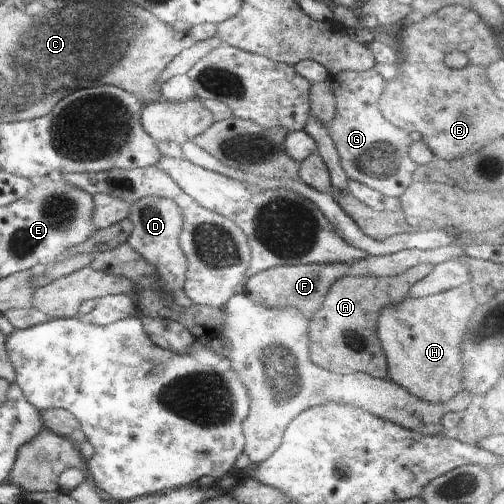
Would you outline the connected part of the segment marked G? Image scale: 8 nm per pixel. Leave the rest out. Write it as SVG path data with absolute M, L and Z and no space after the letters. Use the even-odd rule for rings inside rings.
M340 70L330 76L328 88L336 100L338 116L334 124L330 124L328 132L336 144L336 152L340 154L342 170L352 178L358 180L384 196L398 198L406 192L412 182L412 172L416 170L414 160L408 156L410 136L384 120L378 100L384 92L386 80L376 72L354 72L354 70Z

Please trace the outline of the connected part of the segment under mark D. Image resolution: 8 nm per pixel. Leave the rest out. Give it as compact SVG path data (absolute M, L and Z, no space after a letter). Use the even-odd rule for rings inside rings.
M165 197L138 199L133 204L128 219L133 225L134 232L127 239L127 244L155 267L163 282L162 285L172 288L174 300L178 298L176 302L180 306L184 308L192 306L194 302L188 297L185 290L185 275L189 263L186 254L182 252L180 242L178 242L178 236L183 228L183 217L179 207L171 199Z

